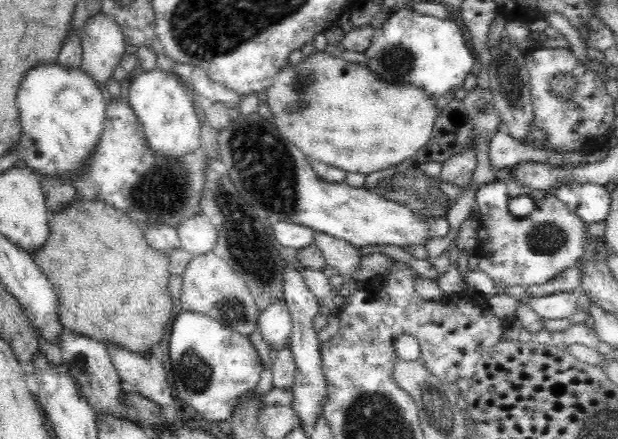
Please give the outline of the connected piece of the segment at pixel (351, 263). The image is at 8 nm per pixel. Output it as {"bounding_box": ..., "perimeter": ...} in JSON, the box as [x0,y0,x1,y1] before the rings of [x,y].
{"bounding_box":[313,231,359,277],"perimeter":[[[313,231],[313,243],[323,253],[327,265],[331,265],[339,275],[351,277],[359,269],[359,247],[353,247],[343,239],[335,239],[319,231]]]}

